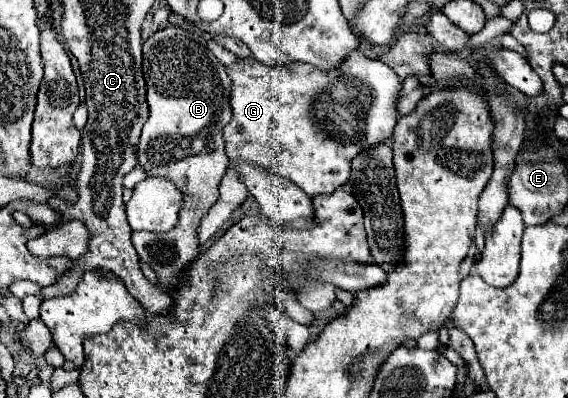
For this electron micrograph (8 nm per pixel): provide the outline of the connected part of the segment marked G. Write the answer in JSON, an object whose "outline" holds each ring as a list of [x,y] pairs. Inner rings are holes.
{"outline":[[[360,51],[350,53],[346,63],[330,73],[320,73],[310,63],[288,63],[280,67],[262,65],[256,59],[238,59],[226,67],[232,79],[230,105],[232,121],[222,129],[230,165],[240,161],[260,167],[272,175],[282,175],[304,189],[310,197],[332,193],[350,177],[350,161],[374,141],[390,141],[398,121],[396,103],[400,91],[398,75],[382,61],[368,59]]]}

